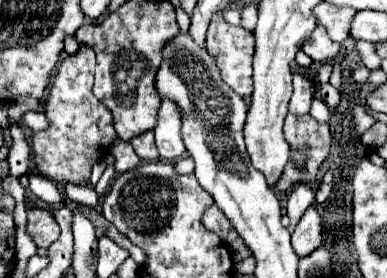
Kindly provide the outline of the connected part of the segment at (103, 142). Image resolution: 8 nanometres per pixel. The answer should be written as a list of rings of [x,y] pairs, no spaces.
[[[81,46],[75,56],[67,56],[59,64],[49,100],[45,104],[49,128],[43,132],[35,132],[31,138],[35,164],[39,172],[53,182],[77,184],[81,180],[89,180],[93,164],[109,154],[109,148],[117,136],[113,130],[113,116],[109,108],[91,92],[93,68],[95,54],[87,46]]]

